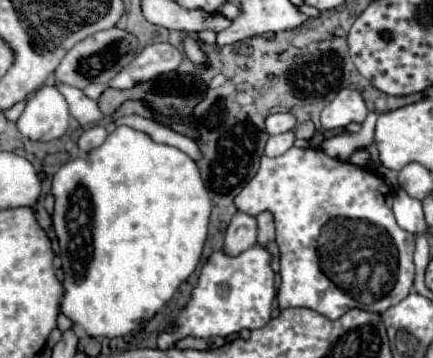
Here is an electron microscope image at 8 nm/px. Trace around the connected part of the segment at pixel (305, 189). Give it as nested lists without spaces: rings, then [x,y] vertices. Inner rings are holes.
[[[290,147],[284,155],[280,157],[262,157],[260,159],[260,167],[258,167],[258,173],[254,175],[254,179],[250,179],[250,183],[246,183],[246,187],[242,187],[242,191],[238,193],[238,199],[234,199],[234,205],[238,211],[246,213],[246,215],[258,215],[262,211],[270,211],[274,215],[274,223],[276,223],[276,245],[280,249],[280,277],[282,277],[282,283],[280,283],[280,289],[278,289],[278,305],[280,309],[286,309],[286,307],[308,307],[308,309],[314,309],[318,311],[320,315],[328,317],[328,319],[338,319],[346,313],[346,309],[364,309],[364,311],[370,311],[370,313],[384,313],[386,309],[390,309],[392,305],[400,303],[412,289],[412,281],[414,281],[414,263],[412,263],[412,253],[414,253],[414,235],[400,229],[396,219],[394,219],[394,213],[392,213],[392,195],[394,195],[394,189],[390,185],[386,185],[386,181],[374,173],[370,173],[368,169],[364,167],[358,167],[354,163],[346,163],[346,161],[340,161],[340,159],[334,159],[334,157],[328,157],[322,149],[316,149],[316,147],[306,147],[306,149],[298,149],[298,147]]]

